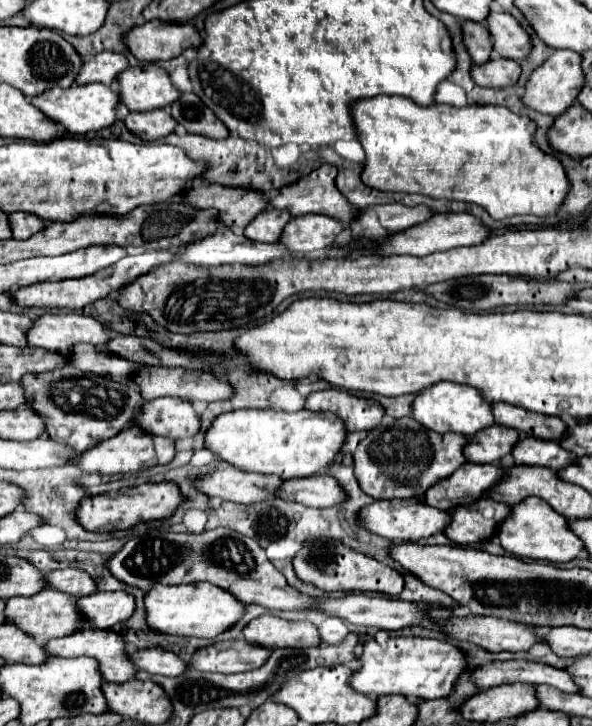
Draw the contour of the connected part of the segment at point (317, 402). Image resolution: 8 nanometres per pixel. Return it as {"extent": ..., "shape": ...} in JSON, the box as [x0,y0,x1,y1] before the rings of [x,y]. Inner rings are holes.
{"extent":[305,389,385,431],"shape":[[[325,389],[311,393],[307,397],[305,409],[337,413],[345,421],[349,431],[375,429],[385,415],[385,409],[375,399],[355,397],[343,389]]]}

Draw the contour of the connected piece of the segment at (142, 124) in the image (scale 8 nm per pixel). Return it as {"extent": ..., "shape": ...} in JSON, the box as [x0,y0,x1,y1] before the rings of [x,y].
{"extent":[123,109,177,141],"shape":[[[157,109],[157,113],[129,113],[123,121],[127,129],[143,141],[157,141],[161,137],[167,137],[175,133],[177,127],[177,121],[161,109]]]}

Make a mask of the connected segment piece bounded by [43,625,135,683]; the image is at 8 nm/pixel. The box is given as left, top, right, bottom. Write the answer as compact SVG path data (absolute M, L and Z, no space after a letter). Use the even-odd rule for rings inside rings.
M85 625L83 629L75 631L73 635L61 637L61 639L51 639L49 643L43 645L43 649L49 655L57 655L57 657L93 657L99 661L99 673L105 681L113 681L113 683L123 683L127 679L133 679L135 675L135 667L129 661L125 643L121 639L119 633L115 631L107 631L107 629L93 629L89 625Z

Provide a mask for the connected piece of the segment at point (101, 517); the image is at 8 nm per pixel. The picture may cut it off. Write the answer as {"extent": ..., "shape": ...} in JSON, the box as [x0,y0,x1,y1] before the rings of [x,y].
{"extent":[77,481,185,531],"shape":[[[163,481],[163,483],[145,483],[129,489],[119,489],[111,491],[105,495],[93,495],[85,499],[79,509],[77,509],[77,521],[87,529],[87,531],[117,531],[117,529],[129,529],[141,521],[157,521],[157,519],[167,519],[171,517],[177,507],[185,501],[183,493],[177,489],[175,483]]]}

